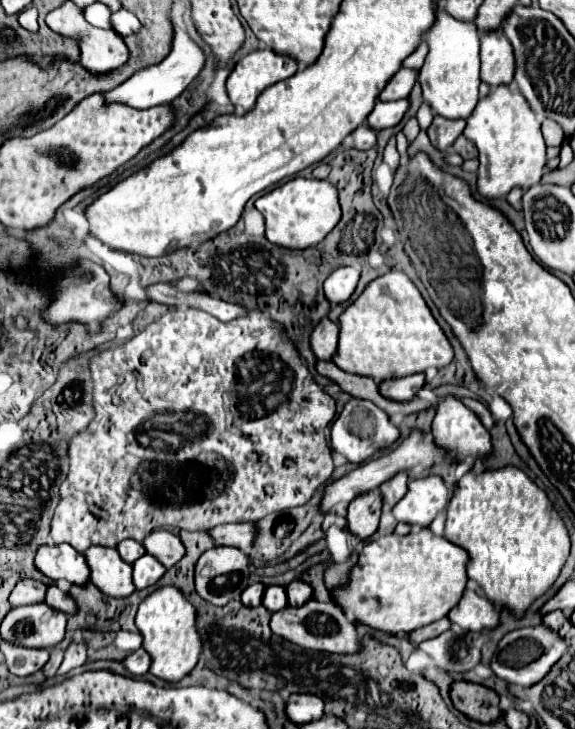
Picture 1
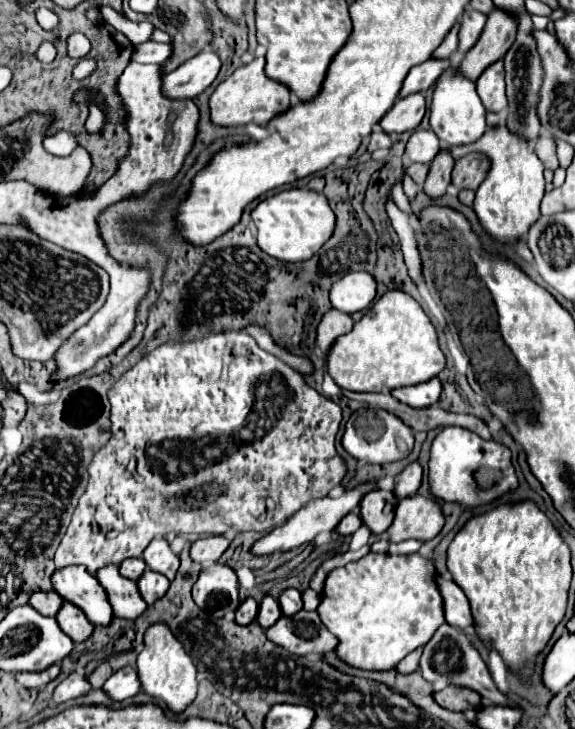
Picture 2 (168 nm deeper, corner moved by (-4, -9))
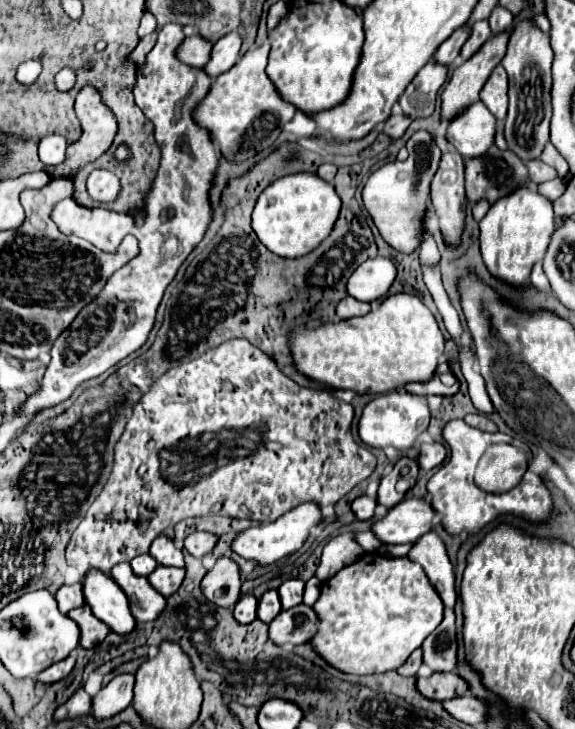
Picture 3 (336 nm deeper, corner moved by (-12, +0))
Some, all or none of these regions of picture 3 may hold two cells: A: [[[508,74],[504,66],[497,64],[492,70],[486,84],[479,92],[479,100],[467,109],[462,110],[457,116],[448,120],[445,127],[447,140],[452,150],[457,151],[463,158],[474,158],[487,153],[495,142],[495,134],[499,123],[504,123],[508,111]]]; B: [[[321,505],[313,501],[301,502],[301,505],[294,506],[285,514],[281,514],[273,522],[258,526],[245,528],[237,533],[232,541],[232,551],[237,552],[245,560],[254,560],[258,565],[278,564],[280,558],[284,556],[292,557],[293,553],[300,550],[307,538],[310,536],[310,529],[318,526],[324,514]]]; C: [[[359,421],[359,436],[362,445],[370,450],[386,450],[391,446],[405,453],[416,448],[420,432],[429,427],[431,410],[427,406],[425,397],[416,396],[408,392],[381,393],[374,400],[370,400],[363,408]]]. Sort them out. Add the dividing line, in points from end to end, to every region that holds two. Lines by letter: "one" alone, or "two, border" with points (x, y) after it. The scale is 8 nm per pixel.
A: two, border (479, 98), (488, 110), (499, 122)
B: one
C: one

